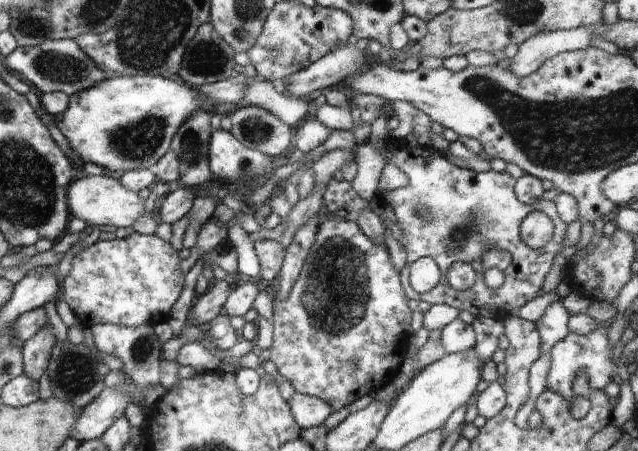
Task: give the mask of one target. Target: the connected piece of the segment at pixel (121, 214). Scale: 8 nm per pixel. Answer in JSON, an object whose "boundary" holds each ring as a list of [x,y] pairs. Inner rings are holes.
{"boundary":[[[105,174],[87,175],[73,181],[67,191],[67,202],[71,216],[77,216],[93,227],[127,228],[144,212],[144,203],[136,192],[121,184],[119,179]]]}

